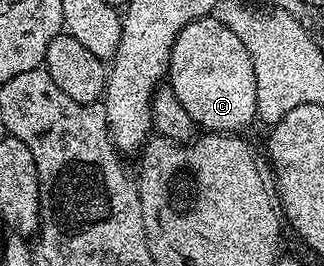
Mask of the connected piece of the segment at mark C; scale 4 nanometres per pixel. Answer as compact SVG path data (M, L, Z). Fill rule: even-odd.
M216 17L191 21L177 35L171 53L168 86L183 101L198 128L209 133L232 135L244 132L249 122L258 118L256 81L250 54L235 33Z

